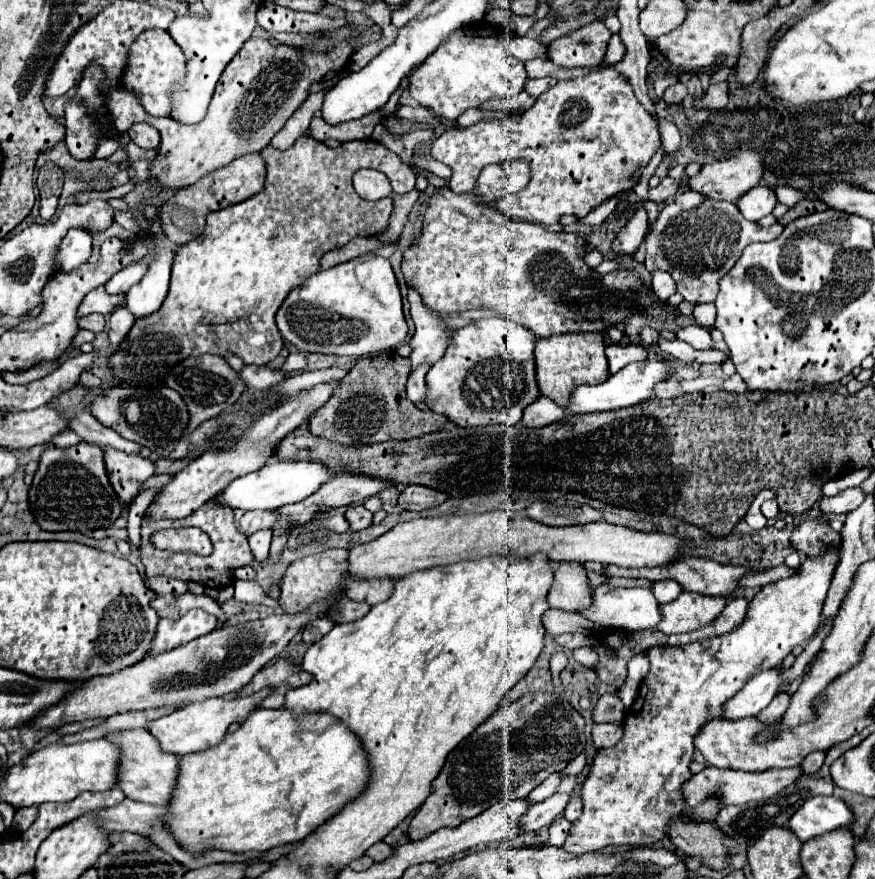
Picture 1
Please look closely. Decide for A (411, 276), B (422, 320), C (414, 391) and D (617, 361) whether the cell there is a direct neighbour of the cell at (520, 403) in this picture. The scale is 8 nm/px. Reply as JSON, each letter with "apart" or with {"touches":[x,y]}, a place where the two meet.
{"A":{"touches":[516,322]},"B":{"touches":[444,348]},"C":{"touches":[427,384]},"D":"apart"}

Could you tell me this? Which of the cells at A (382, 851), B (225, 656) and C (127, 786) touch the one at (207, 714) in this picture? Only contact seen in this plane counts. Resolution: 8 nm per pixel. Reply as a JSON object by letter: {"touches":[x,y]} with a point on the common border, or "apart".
{"A":"apart","B":{"touches":[199,701]},"C":{"touches":[159,744]}}

